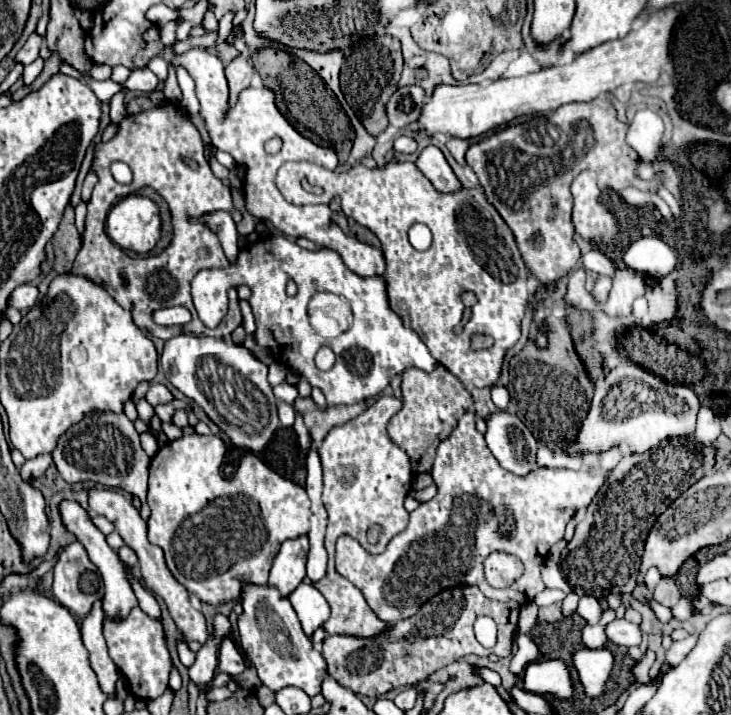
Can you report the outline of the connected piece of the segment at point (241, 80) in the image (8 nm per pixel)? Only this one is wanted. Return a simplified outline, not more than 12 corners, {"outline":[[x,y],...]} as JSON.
{"outline":[[235,57],[225,75],[229,81],[229,105],[249,87],[253,77],[251,59]]}

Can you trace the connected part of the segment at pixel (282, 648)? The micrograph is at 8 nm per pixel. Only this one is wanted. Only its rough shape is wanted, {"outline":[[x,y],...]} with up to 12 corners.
{"outline":[[245,581],[239,643],[271,691],[321,693],[327,663],[289,599]]}

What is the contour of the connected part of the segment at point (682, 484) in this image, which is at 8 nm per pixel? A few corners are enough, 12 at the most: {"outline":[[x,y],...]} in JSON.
{"outline":[[693,437],[625,455],[561,555],[579,593],[635,591],[647,533],[715,463]]}

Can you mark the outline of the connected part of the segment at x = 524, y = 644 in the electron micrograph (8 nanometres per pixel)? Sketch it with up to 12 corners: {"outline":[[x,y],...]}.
{"outline":[[517,631],[511,671],[521,675],[537,659],[537,645]]}

